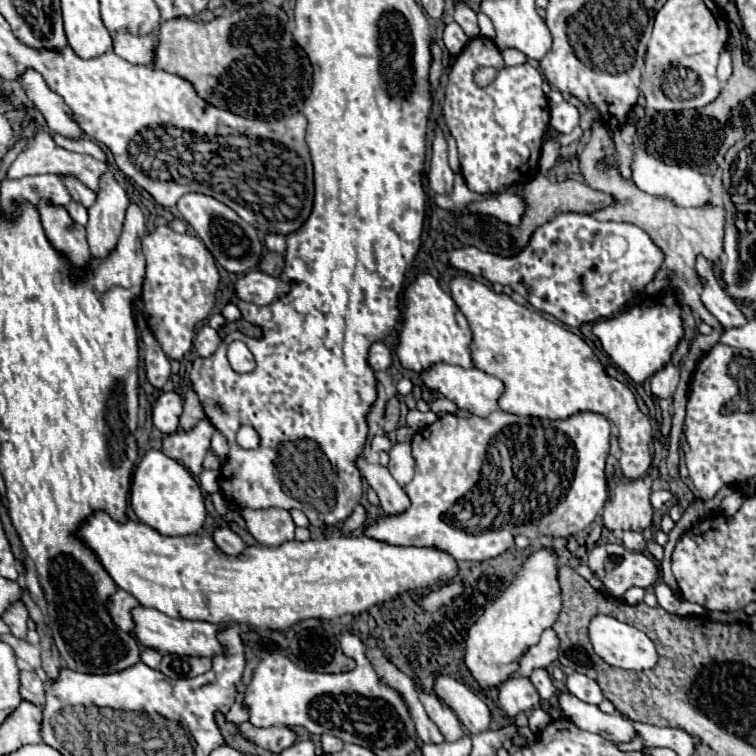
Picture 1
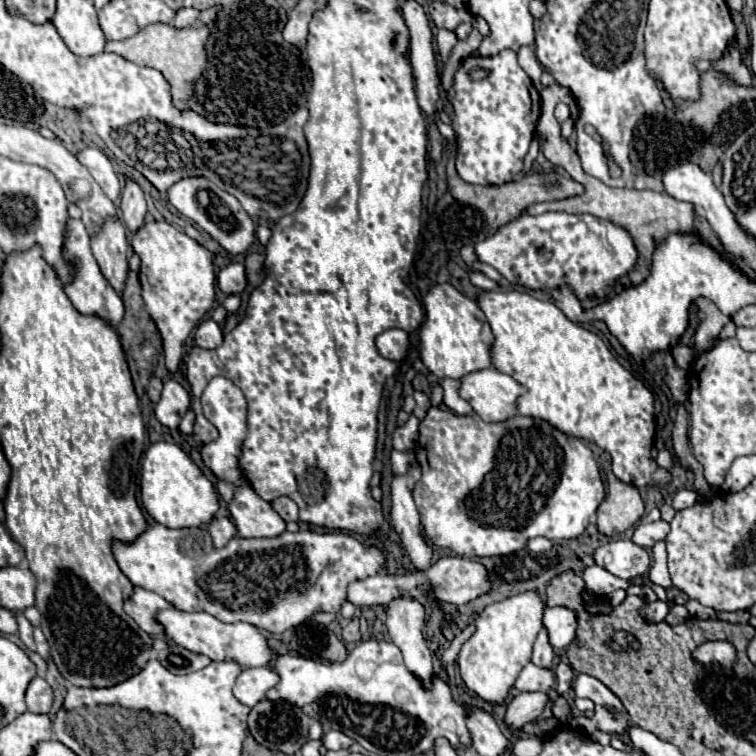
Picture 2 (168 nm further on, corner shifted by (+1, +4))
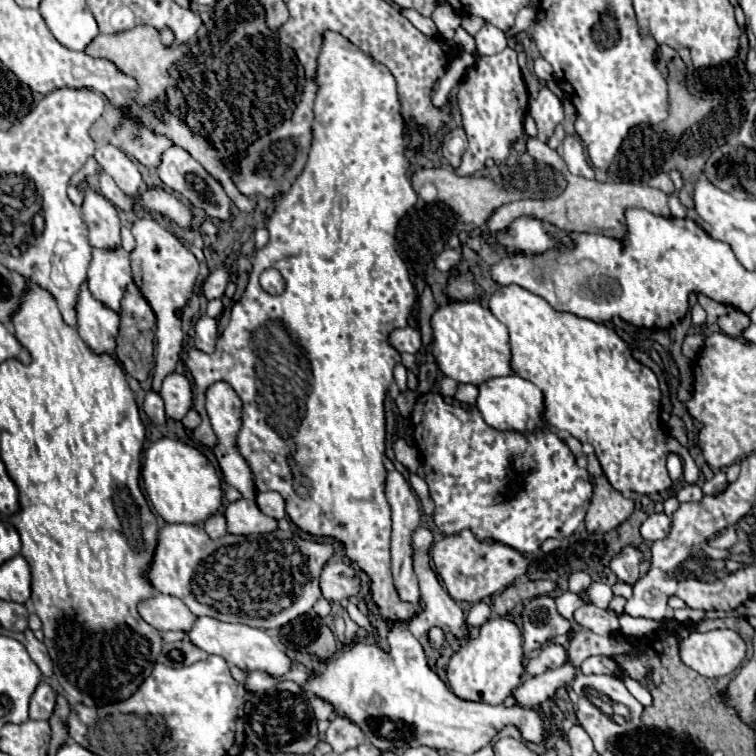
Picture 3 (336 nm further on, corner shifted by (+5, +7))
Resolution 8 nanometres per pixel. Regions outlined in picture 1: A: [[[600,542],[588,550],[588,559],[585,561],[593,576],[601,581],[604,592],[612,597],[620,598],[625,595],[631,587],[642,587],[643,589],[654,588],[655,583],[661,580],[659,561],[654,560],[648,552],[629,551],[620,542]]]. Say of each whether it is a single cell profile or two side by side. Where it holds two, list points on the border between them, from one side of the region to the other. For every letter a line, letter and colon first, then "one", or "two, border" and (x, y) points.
A: one

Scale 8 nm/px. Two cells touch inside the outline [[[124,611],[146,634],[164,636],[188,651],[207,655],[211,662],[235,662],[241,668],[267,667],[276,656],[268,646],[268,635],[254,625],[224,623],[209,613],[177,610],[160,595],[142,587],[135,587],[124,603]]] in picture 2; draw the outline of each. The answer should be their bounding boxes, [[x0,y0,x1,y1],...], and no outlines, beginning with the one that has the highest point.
[[124,587,174,636],[157,609,275,668]]

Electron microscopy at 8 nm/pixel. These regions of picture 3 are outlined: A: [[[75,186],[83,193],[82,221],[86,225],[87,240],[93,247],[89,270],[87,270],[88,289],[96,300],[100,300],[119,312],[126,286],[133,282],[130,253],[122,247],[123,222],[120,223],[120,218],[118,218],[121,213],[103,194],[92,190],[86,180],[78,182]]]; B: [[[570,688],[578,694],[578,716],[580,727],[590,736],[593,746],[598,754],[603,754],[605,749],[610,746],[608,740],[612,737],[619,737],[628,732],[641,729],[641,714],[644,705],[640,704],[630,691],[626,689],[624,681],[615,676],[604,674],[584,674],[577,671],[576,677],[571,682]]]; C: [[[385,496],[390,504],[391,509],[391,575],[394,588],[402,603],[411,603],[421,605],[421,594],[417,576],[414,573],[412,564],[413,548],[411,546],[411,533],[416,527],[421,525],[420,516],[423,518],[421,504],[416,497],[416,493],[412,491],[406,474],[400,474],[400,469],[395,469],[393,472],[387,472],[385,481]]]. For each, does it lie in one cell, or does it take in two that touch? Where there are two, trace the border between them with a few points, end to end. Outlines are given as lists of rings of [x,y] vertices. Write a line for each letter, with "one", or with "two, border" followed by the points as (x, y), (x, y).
A: two, border (121, 246), (107, 248), (93, 247)
B: one
C: one

